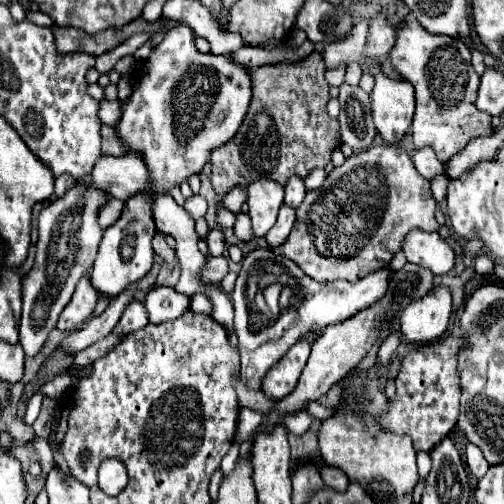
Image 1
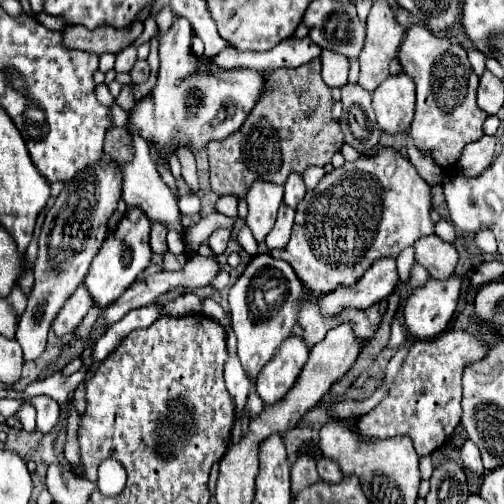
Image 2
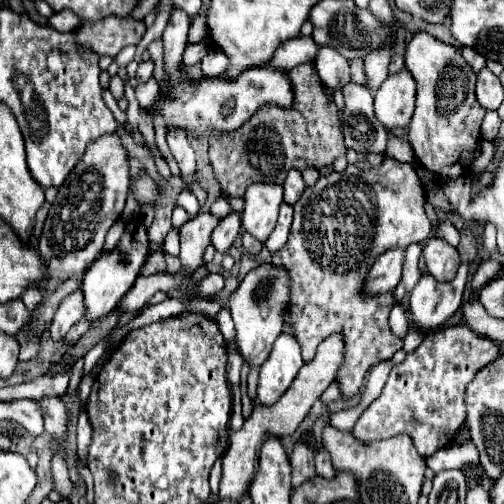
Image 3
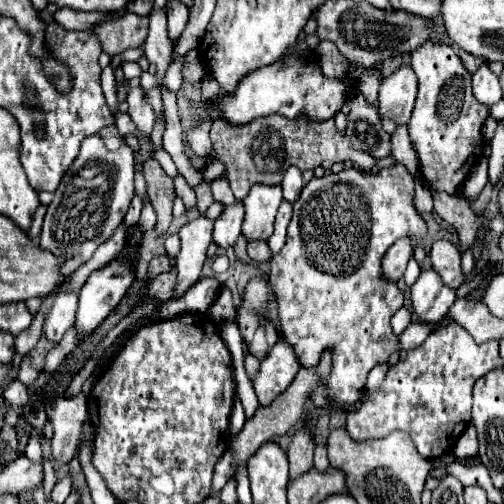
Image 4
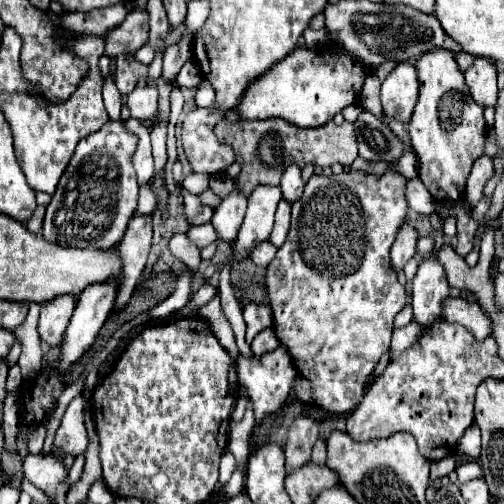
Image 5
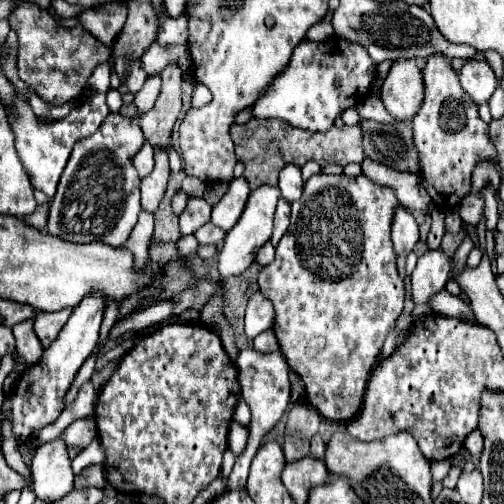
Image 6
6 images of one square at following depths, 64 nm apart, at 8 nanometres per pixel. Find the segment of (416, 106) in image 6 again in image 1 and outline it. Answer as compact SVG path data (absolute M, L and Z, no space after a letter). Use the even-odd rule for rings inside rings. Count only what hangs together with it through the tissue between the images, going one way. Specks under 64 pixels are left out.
M380 78L372 90L372 116L384 142L398 142L412 124L414 88L406 80Z

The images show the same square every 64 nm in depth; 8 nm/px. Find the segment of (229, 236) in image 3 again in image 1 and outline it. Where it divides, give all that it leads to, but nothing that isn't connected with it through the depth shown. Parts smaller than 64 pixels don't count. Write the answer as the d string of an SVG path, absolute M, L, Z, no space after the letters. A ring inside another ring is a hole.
M212 230L206 236L208 248L210 248L210 256L222 256L222 252L226 250L226 240L224 240L224 232L222 230Z

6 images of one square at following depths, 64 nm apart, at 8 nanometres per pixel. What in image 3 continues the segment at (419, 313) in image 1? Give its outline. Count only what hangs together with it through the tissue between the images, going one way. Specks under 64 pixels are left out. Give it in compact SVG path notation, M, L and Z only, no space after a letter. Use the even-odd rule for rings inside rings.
M462 262L453 281L440 282L424 274L410 292L412 322L420 330L440 328L460 306L468 278L468 262Z

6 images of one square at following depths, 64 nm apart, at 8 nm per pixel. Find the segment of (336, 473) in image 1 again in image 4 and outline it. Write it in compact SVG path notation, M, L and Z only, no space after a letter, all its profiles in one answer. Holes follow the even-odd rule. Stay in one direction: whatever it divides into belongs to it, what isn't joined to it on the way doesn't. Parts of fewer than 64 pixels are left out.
M316 446L316 450L314 450L314 468L316 470L320 470L320 472L324 472L326 468L328 468L330 464L328 464L328 456L326 456L326 446Z

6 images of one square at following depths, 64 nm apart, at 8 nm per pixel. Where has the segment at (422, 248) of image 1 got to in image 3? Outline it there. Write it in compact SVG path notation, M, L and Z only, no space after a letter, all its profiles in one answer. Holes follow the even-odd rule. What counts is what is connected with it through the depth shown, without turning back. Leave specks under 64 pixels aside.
M430 238L428 244L422 250L428 272L440 280L440 282L448 282L454 280L456 270L458 270L458 250L454 246L450 246L446 240L442 238Z

